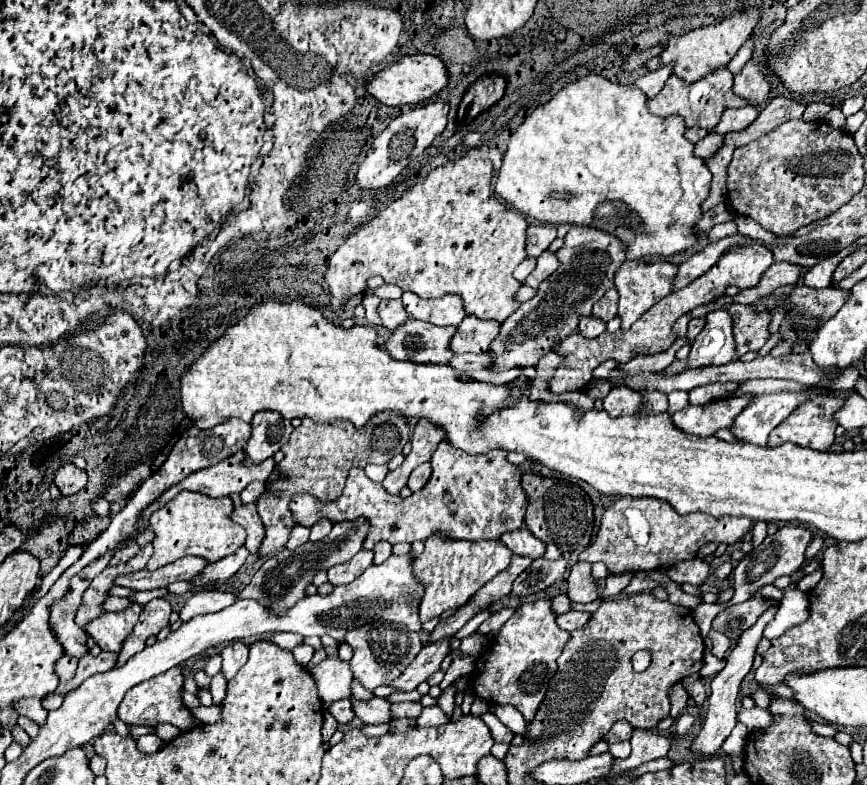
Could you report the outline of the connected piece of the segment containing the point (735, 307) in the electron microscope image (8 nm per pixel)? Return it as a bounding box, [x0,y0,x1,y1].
[726,302,770,354]

